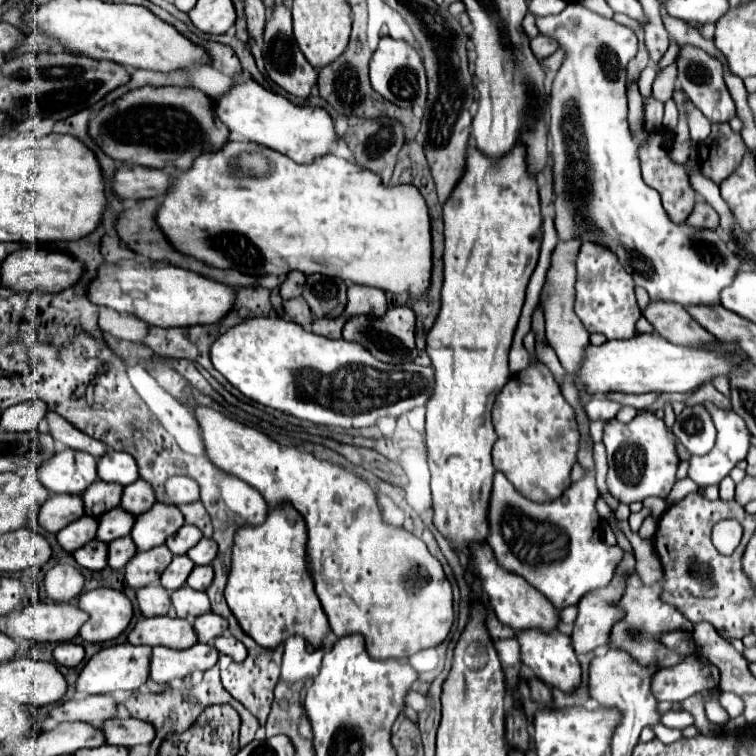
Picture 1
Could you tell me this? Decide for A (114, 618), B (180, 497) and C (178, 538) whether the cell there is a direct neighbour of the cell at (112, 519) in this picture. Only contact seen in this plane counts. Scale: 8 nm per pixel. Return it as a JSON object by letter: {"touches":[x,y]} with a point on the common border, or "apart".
{"A":"apart","B":"apart","C":"apart"}

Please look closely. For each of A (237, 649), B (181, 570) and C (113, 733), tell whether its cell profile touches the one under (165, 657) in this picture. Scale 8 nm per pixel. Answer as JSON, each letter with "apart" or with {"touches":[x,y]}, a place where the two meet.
{"A":{"touches":[216,648]},"B":"apart","C":"apart"}

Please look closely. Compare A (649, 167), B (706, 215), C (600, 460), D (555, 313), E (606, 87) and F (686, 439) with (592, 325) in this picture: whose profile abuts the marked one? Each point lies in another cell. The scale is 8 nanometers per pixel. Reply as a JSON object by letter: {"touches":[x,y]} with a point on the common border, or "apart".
{"A":"apart","B":"apart","C":"apart","D":{"touches":[574,290]},"E":{"touches":[615,256]},"F":"apart"}

